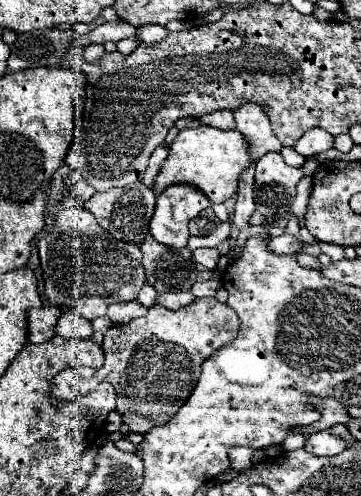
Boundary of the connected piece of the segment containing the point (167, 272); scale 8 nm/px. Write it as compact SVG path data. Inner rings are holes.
M151 235L141 243L143 267L147 281L155 285L157 293L167 291L189 291L197 279L197 269L191 251L169 249L167 245L157 243Z

